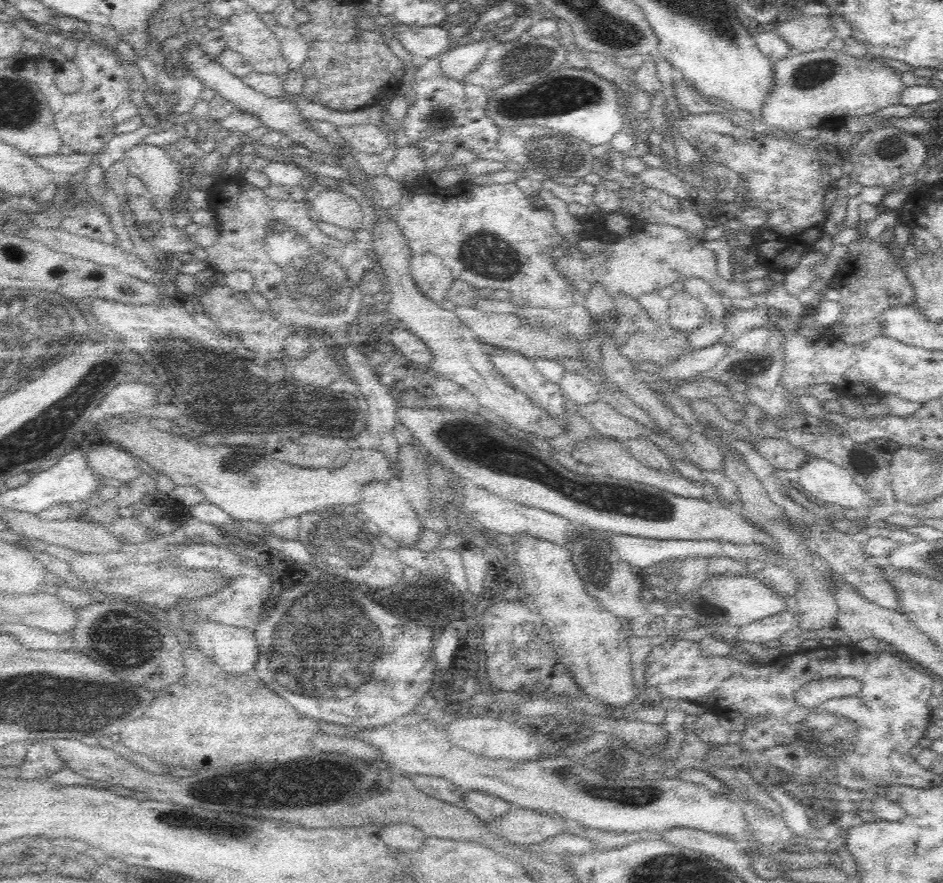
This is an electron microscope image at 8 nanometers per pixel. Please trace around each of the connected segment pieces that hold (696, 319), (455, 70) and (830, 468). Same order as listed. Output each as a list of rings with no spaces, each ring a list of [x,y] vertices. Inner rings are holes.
[[[686,290],[669,299],[668,324],[678,332],[688,333],[707,319],[705,306]]]
[[[484,39],[480,42],[466,42],[443,52],[438,56],[442,75],[459,81],[464,79],[468,72],[472,72],[482,62],[493,44],[493,41]]]
[[[808,456],[797,469],[800,474],[797,486],[815,504],[832,503],[859,511],[870,506],[870,498],[845,468],[819,456]]]

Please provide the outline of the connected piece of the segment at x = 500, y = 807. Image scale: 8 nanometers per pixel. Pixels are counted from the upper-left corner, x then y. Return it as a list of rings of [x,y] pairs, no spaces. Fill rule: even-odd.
[[[462,790],[462,801],[464,801],[463,808],[468,809],[481,821],[492,820],[494,816],[506,814],[512,805],[506,800],[481,790]]]

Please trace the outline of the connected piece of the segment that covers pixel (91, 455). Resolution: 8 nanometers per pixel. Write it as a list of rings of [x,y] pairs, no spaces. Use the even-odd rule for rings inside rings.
[[[113,444],[91,446],[82,450],[82,455],[86,457],[88,467],[101,479],[115,478],[120,482],[130,482],[142,473],[136,459]]]

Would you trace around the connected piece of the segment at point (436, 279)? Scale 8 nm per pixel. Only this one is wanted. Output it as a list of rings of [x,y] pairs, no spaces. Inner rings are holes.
[[[414,252],[410,272],[418,288],[438,304],[447,304],[447,290],[454,280],[444,261],[433,252]]]

